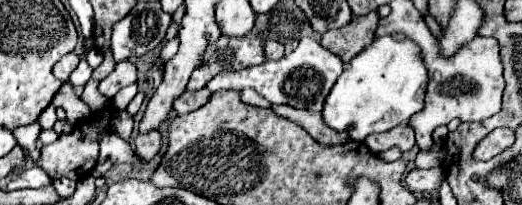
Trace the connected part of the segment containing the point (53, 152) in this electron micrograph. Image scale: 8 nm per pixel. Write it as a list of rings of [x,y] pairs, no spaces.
[[[105,108],[103,112],[93,114],[91,118],[79,122],[71,134],[59,136],[53,144],[45,144],[39,150],[39,160],[35,162],[39,168],[43,168],[51,180],[59,178],[69,178],[69,180],[83,180],[85,176],[91,174],[91,170],[97,164],[97,154],[99,154],[99,144],[97,144],[97,134],[109,130],[109,122],[113,116],[113,108]]]

